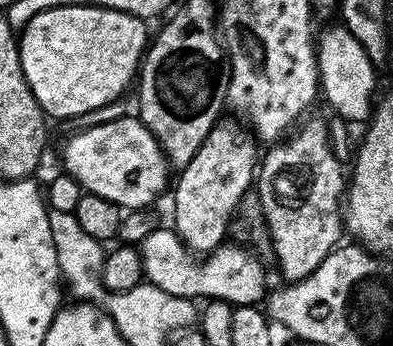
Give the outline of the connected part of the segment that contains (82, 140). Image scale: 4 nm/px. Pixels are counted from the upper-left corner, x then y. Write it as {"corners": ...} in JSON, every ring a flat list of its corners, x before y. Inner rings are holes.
{"corners":[[138,117,111,120,74,133,63,147,62,170,78,180,84,192,104,198,120,209,147,209,166,187,168,190,167,156,155,135]]}

